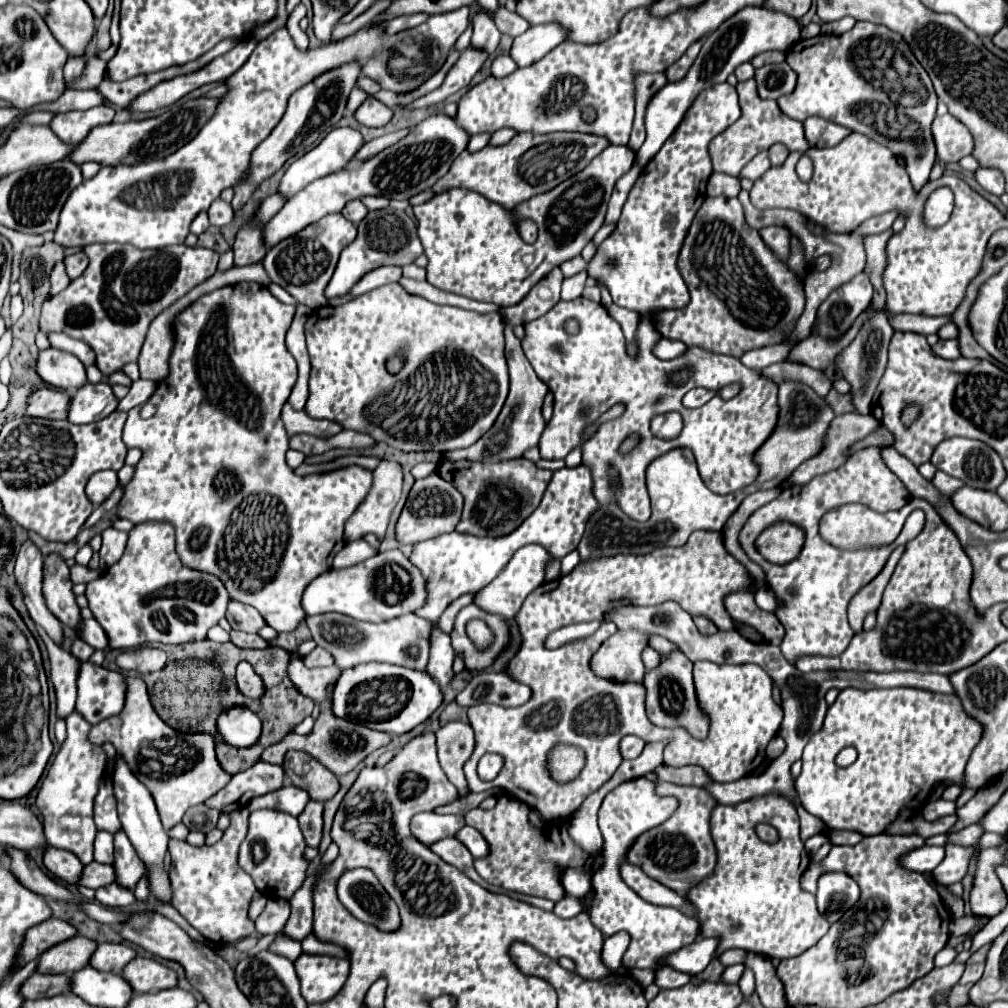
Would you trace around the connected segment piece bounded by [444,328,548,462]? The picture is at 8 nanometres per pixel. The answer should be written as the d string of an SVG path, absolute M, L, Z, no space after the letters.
M506 328L504 334L506 334L506 358L508 358L508 372L510 372L510 392L508 392L506 404L502 406L502 412L498 414L498 420L494 422L490 432L486 432L486 436L482 436L478 442L474 442L468 448L446 452L444 456L450 460L468 458L468 460L480 460L480 462L500 462L500 460L520 458L528 448L538 446L540 434L546 426L542 418L542 402L544 402L544 396L548 394L548 386L536 376L534 368L526 360L520 340L514 336L512 328Z

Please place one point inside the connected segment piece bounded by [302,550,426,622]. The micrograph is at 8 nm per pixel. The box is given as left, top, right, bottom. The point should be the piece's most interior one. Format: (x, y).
(350, 591)

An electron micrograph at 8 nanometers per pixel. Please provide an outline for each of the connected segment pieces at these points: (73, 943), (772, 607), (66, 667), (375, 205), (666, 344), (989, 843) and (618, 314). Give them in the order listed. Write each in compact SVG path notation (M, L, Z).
M82 936L68 938L66 942L56 944L54 948L46 950L38 958L36 972L40 972L40 974L66 974L66 972L72 974L78 968L84 968L88 964L96 946L98 944L90 938L82 938Z
M762 586L762 588L758 588L758 590L756 590L754 600L756 600L758 608L762 608L764 611L775 614L776 608L778 608L778 602L776 602L774 594L772 594L766 586Z
M36 625L39 636L46 643L49 660L52 662L50 680L56 690L56 714L58 718L66 720L70 712L74 712L76 704L76 676L80 660L76 660L70 652L58 648L43 628Z
M364 196L362 202L364 202L364 206L368 210L378 210L378 208L386 208L388 206L388 198L384 198L384 196Z
M660 338L654 346L654 356L660 358L660 360L672 360L676 356L682 356L686 352L686 346L682 342L674 342L674 340L666 340L666 338Z
M986 832L986 836L982 836L980 844L976 846L976 850L982 850L982 848L992 848L992 846L996 846L996 844L1002 844L1002 842L1004 842L1004 838L1006 838L1006 836L1000 836L1000 834L990 834L990 832Z
M612 304L612 306L608 308L608 314L620 324L620 328L622 328L626 340L628 340L628 348L630 348L630 352L636 352L636 346L634 346L634 334L636 334L638 320L640 320L638 312L632 312L632 310L626 310L626 308L620 308L620 306Z

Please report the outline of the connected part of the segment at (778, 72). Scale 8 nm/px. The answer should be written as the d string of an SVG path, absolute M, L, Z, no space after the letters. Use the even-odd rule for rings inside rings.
M786 62L758 68L754 74L754 80L758 86L758 96L772 98L772 100L778 100L784 94L790 94L796 86L796 74Z

